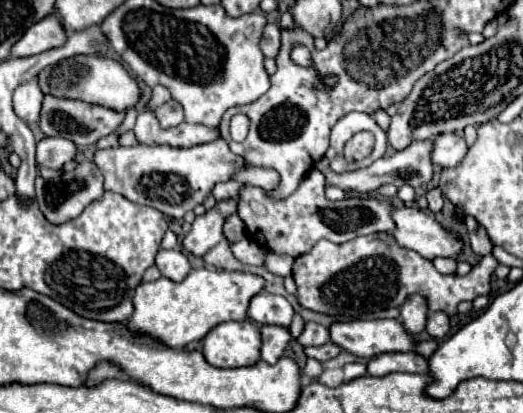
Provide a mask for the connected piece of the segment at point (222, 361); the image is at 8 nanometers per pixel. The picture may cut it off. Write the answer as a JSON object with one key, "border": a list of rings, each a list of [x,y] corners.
{"border":[[[248,319],[220,323],[202,339],[202,353],[214,367],[250,367],[260,359],[260,331]]]}

